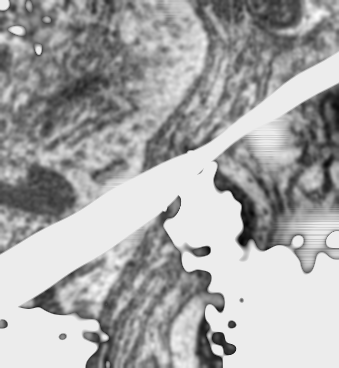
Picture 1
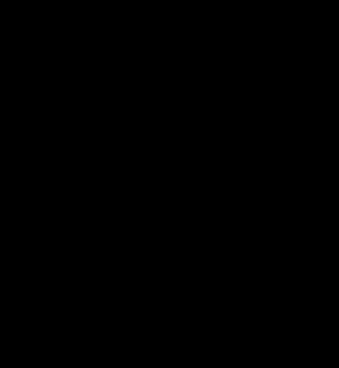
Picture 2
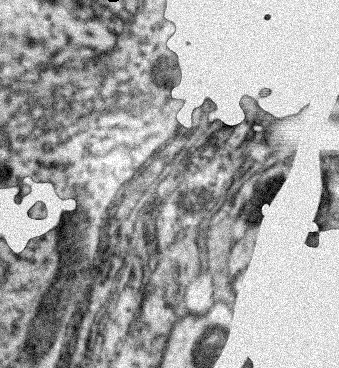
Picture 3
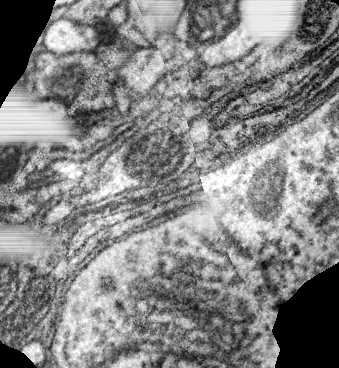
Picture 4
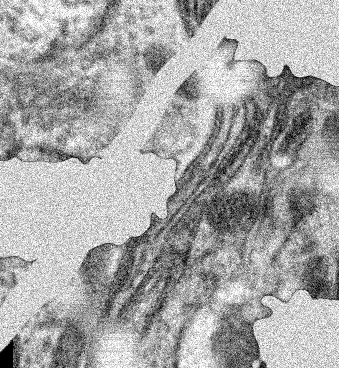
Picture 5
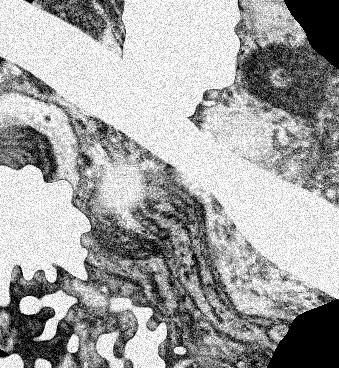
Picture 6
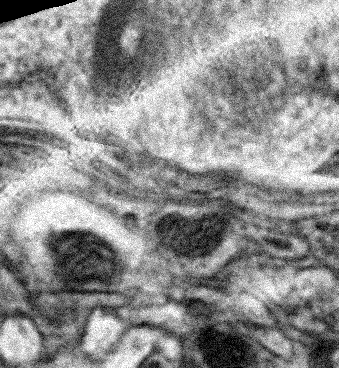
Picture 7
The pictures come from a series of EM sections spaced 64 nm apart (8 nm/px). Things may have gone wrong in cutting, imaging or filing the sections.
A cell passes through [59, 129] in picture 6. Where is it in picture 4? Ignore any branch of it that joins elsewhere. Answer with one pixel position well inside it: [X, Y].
[225, 17]

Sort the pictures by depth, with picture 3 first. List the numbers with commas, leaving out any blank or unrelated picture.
3, 5, 4, 1, 7, 6

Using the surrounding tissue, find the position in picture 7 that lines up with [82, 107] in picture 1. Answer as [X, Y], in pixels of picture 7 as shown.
[204, 84]

